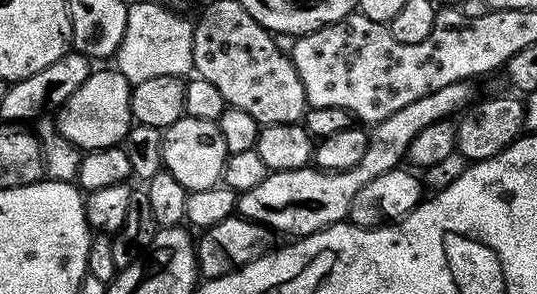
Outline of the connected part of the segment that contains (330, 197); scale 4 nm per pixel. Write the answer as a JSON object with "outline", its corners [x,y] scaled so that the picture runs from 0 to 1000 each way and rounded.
{"outline":[[[875,276],[829,286],[829,299],[819,299],[799,327],[788,327],[784,340],[773,340],[747,381],[736,381],[715,415],[704,418],[695,442],[691,497],[657,571],[598,578],[575,561],[551,578],[497,588],[493,612],[486,612],[479,639],[464,639],[464,653],[443,663],[443,724],[464,748],[493,762],[520,803],[570,803],[598,789],[615,769],[644,759],[657,680],[672,656],[672,639],[702,612],[702,599],[717,599],[717,585],[737,575],[756,541],[758,510],[778,456],[791,449],[791,435],[799,435],[810,415],[838,405],[879,357],[877,293]]]}

